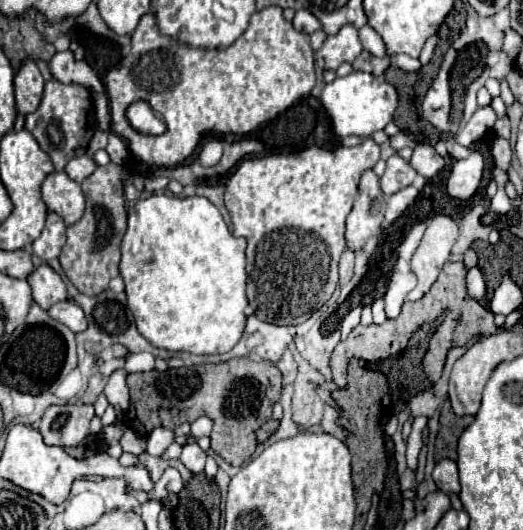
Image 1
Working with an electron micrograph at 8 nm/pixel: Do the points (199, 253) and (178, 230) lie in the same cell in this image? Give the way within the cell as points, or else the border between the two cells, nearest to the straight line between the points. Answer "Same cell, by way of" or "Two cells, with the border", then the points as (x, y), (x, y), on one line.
Same cell, by way of (190, 241)

